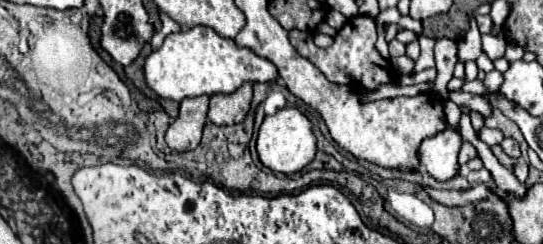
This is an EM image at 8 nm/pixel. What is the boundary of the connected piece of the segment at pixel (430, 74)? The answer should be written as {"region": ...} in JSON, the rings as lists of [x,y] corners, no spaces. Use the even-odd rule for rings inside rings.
{"region":[[[429,68],[429,70],[423,70],[423,72],[415,74],[415,76],[401,76],[401,78],[397,78],[397,82],[399,82],[399,84],[419,84],[419,82],[433,82],[433,80],[435,80],[435,76],[437,76],[437,70],[435,70],[435,68]]]}

